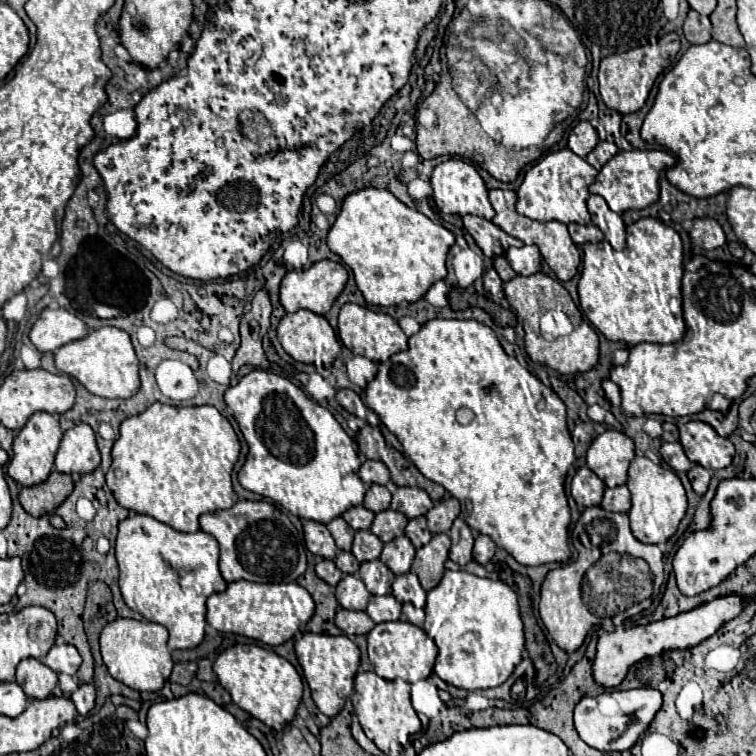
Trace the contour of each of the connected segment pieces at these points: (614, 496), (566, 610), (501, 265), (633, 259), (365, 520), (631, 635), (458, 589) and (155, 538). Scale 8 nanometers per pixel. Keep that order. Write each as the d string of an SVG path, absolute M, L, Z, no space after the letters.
M615 486L615 488L607 488L601 508L609 510L609 512L629 512L631 508L631 498L629 498L629 490L627 486Z
M577 554L577 558L567 566L551 570L541 586L539 616L547 632L551 634L553 642L565 652L575 652L585 642L589 630L601 624L601 618L591 614L581 600L581 578L587 568L589 568L589 554Z
M505 256L495 258L495 270L497 270L497 274L501 276L501 280L503 280L503 282L509 282L511 278L515 278L515 276L517 276L517 274L513 272L513 268L509 266L509 262L505 260Z
M655 218L627 226L627 248L617 252L609 242L585 244L585 266L577 284L585 318L611 342L671 344L683 338L681 310L683 244L679 234Z
M355 506L355 508L349 508L345 514L343 514L343 520L353 528L353 530L367 530L371 524L373 524L373 518L375 514L363 506Z
M727 596L727 598L717 598L709 604L701 604L699 608L695 608L691 612L677 614L675 618L665 618L661 622L653 622L647 626L633 626L627 630L607 632L607 634L599 636L599 642L597 642L597 658L593 662L593 676L599 684L603 684L607 688L617 686L623 682L631 664L635 664L643 658L649 658L649 656L657 656L663 650L691 648L691 646L703 642L705 638L713 636L725 622L735 618L741 610L743 610L743 598Z
M447 570L443 580L427 594L425 614L427 616L425 616L423 630L435 640L439 648L437 662L435 662L435 674L447 684L453 684L455 688L465 688L465 690L495 688L495 686L501 686L521 662L521 656L525 650L523 622L519 616L517 594L505 582L479 578L463 570L459 572Z
M133 514L119 522L119 536L115 546L115 556L119 562L119 588L125 604L139 612L145 620L163 624L169 630L169 648L171 650L191 650L203 642L205 636L205 600L211 594L223 592L227 582L219 572L219 544L213 536L203 530L193 534L183 534L171 526L143 514Z

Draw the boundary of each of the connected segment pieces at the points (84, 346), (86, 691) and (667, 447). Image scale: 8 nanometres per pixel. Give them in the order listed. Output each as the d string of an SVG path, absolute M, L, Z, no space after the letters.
M103 326L89 332L83 340L61 346L55 352L55 366L101 398L131 398L139 390L139 360L131 338L127 332L113 326Z
M81 684L73 694L71 694L71 700L77 708L77 712L81 716L89 714L95 706L95 686L93 684Z
M663 442L661 456L675 472L687 472L693 466L693 462L685 456L683 446L679 442Z

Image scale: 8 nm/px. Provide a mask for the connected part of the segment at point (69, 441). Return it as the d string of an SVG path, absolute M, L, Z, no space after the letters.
M79 422L65 432L55 458L55 470L63 474L89 474L99 466L99 462L101 456L95 444L95 432L89 424Z

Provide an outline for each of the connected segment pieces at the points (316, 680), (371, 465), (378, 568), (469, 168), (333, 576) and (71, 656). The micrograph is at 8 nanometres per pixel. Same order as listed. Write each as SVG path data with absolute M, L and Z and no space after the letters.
M307 632L295 642L295 654L317 708L329 718L337 716L347 696L353 694L353 680L359 668L359 648L347 636L325 636Z
M365 460L359 470L359 478L369 484L387 484L389 482L389 470L379 460Z
M381 560L363 562L359 576L371 594L375 594L375 596L391 594L391 584L393 584L395 574Z
M451 158L447 162L441 162L439 166L435 166L433 174L431 174L431 188L433 188L433 200L439 206L441 212L445 214L473 214L485 220L491 220L495 216L495 210L487 198L487 186L483 182L483 178L479 176L479 172L475 170L473 164L461 160L461 158Z
M319 558L317 560L317 566L315 566L315 572L321 580L325 580L329 586L337 586L339 580L343 578L341 570L337 570L337 566L333 564L333 560L325 560L325 558Z
M55 644L47 656L41 660L45 666L55 670L57 674L75 674L77 668L81 666L81 654L77 652L75 646L71 644Z

